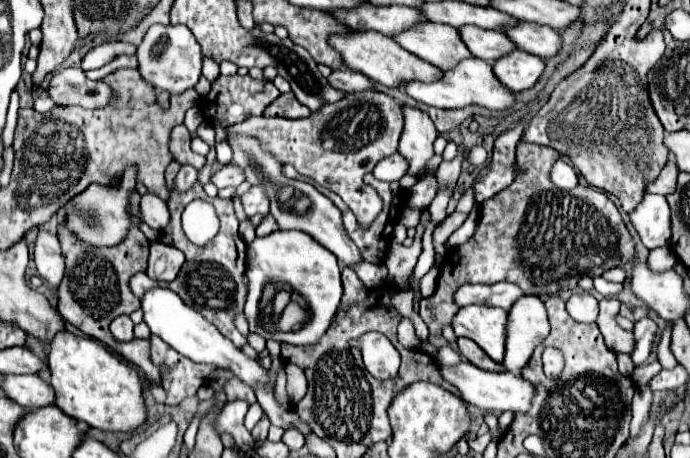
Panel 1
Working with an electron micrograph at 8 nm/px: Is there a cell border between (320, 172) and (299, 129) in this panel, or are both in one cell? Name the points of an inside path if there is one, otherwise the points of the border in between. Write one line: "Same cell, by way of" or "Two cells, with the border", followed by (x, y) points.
Same cell, by way of (312, 149)

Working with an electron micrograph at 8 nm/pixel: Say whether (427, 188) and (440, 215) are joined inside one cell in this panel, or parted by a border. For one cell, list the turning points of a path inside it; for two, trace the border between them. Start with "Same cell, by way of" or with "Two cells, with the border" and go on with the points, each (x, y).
Two cells, with the border (428, 210), (430, 203), (432, 203), (432, 201), (436, 198), (436, 195), (439, 193), (439, 191)

